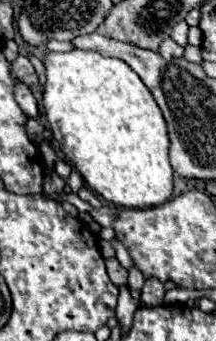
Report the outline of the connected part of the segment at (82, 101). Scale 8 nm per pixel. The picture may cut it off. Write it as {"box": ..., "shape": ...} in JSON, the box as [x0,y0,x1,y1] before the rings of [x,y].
{"box":[44,50,172,208],"shape":[[[70,50],[64,54],[48,52],[44,58],[46,84],[44,108],[52,134],[68,162],[80,172],[84,182],[104,200],[122,208],[152,208],[164,204],[172,196],[172,166],[168,162],[168,130],[166,120],[144,86],[140,76],[122,60],[106,58],[92,50]]]}

